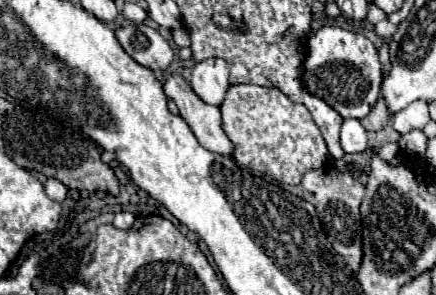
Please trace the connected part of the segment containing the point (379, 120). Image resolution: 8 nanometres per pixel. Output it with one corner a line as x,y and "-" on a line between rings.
383,98
375,104
375,108
371,110
371,114
367,114
367,118
361,120
361,126
367,130
367,132
377,132
381,130
385,124
389,122
389,112
385,108
385,102

